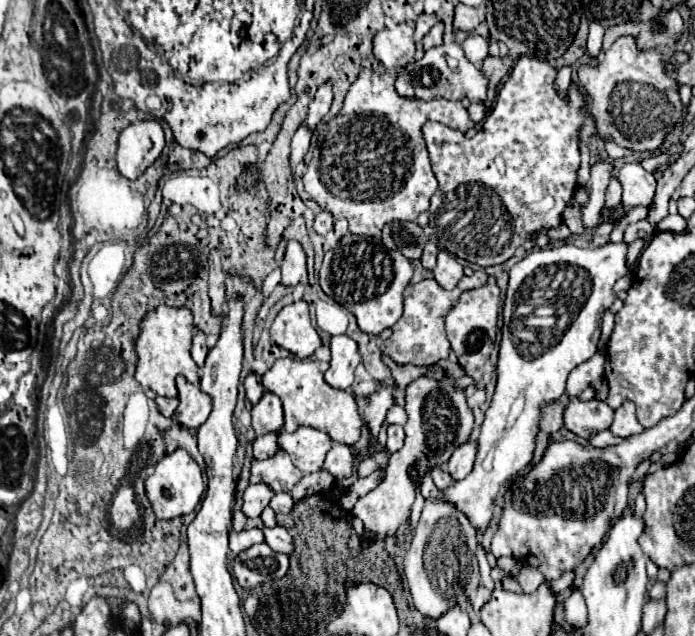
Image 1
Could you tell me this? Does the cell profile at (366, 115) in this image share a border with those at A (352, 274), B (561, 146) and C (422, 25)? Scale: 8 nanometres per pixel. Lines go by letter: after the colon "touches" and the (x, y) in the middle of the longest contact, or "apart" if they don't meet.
A: touches (364, 236)
B: touches (428, 154)
C: apart

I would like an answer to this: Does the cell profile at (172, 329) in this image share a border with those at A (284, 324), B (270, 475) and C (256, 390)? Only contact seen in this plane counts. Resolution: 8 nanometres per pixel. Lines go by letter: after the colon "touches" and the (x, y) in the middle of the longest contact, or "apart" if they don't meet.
A: apart
B: apart
C: apart

